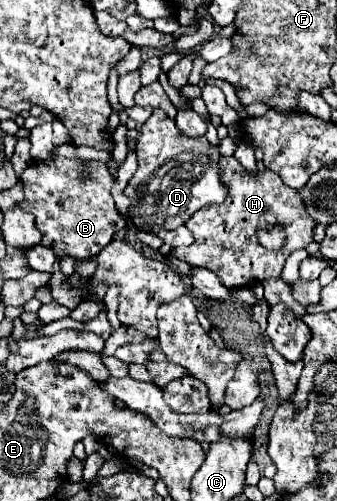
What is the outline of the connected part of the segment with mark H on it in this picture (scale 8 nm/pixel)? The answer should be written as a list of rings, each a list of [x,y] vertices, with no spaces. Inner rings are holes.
[[[220,157],[220,175],[230,187],[226,201],[222,205],[210,205],[196,211],[186,221],[186,227],[192,231],[196,241],[190,247],[174,249],[172,255],[190,263],[192,267],[210,269],[228,289],[246,285],[254,287],[264,279],[280,277],[286,257],[294,249],[306,247],[314,237],[316,223],[302,207],[302,197],[292,187],[286,187],[280,175],[274,175],[274,171],[264,169],[250,173],[236,157]],[[276,223],[284,225],[286,229],[286,245],[282,251],[268,251],[258,243],[256,229],[272,227]]]

